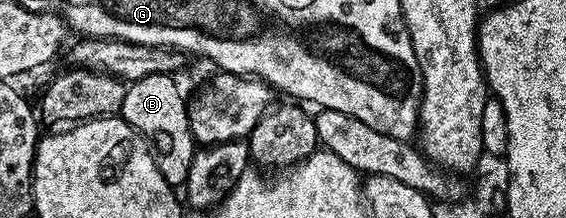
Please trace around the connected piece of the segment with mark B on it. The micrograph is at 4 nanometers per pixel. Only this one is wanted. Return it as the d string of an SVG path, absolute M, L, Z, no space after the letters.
M154 74L130 83L125 92L121 117L147 139L161 176L165 176L172 188L179 188L187 181L189 164L193 164L197 143L189 124L188 103L185 98L183 102L183 94L175 81L172 75Z

